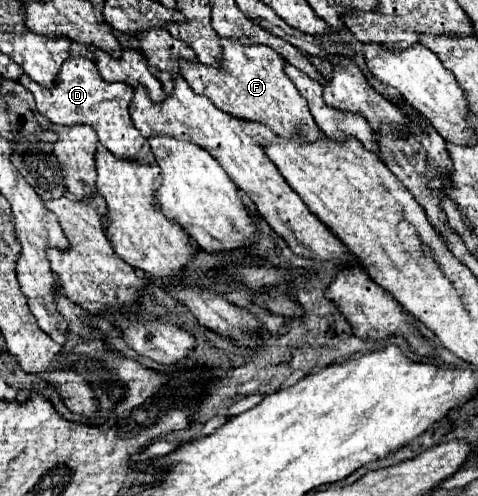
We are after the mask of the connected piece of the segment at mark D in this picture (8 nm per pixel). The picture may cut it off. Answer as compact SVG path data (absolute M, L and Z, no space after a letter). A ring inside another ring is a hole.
M70 56L68 60L64 60L52 88L44 88L44 86L36 84L26 74L20 76L18 82L32 92L38 112L42 116L46 116L50 122L64 124L64 126L90 124L96 130L100 142L116 156L144 160L144 162L154 160L148 140L140 134L140 130L136 130L136 126L132 124L130 114L128 114L128 104L134 96L134 88L124 82L110 84L110 82L102 80L92 60L88 60L84 56Z

